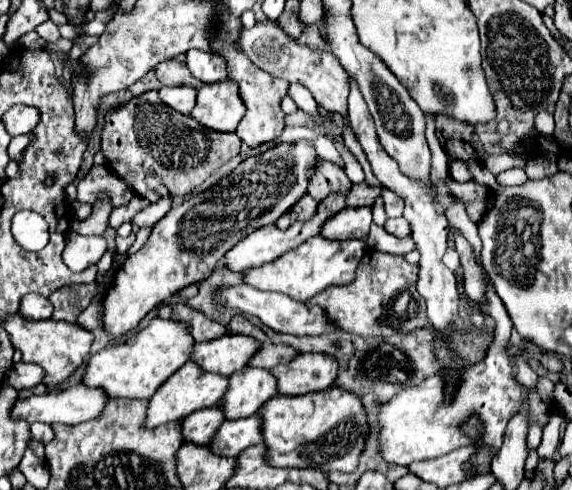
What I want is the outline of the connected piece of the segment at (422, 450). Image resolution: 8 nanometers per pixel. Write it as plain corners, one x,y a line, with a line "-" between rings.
483,271
483,281
487,281
487,301
479,305
479,309
483,315
495,319
495,335
497,335
495,343
491,345
483,361
455,369
459,373
459,383
449,403
445,401
445,377
451,373
451,369
445,369
421,381
415,387
403,389
389,403
383,405
379,423
381,423
381,453
385,461
395,465
411,465
415,461
445,455
465,445
475,445
475,441
467,437
467,433
463,431
463,423
467,423
469,417
479,419
481,423
479,439
483,439
483,443
487,443
495,451
501,447
505,425
523,403
523,391
515,383
513,363
507,355
507,343
513,327
511,319
505,307
501,305
501,299
495,293
493,285
489,283
487,271

